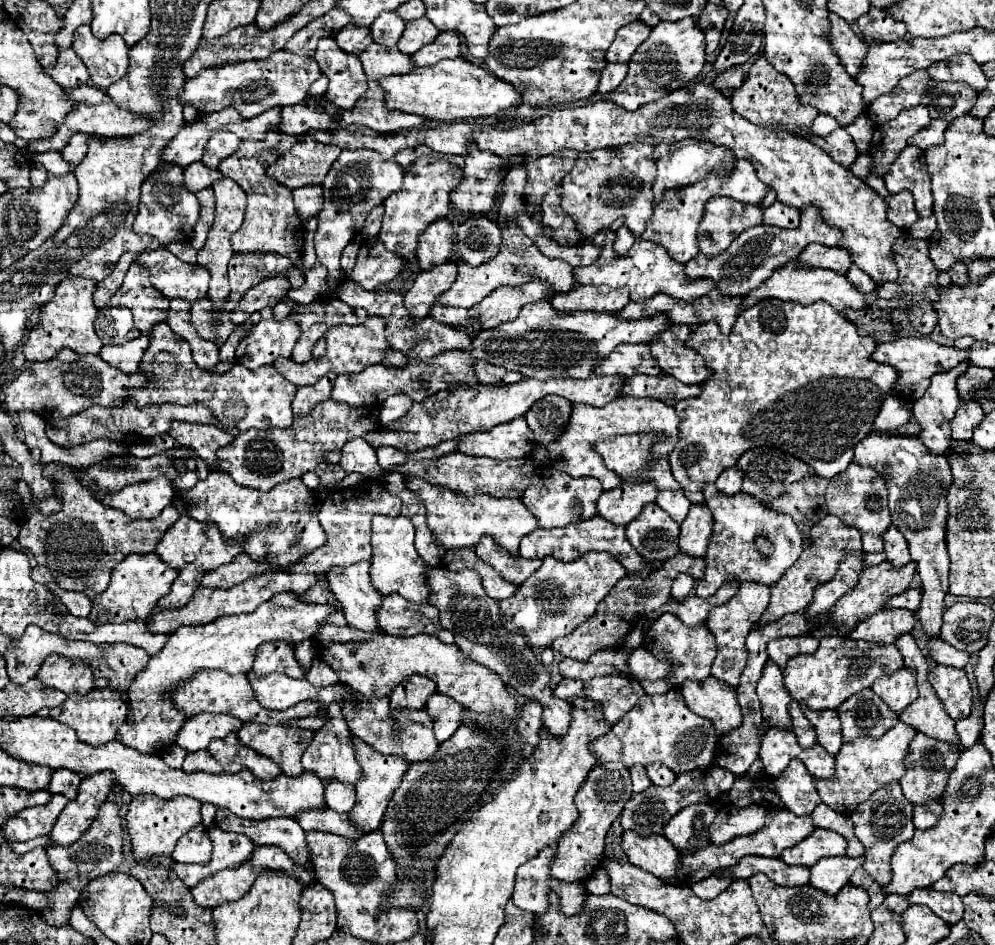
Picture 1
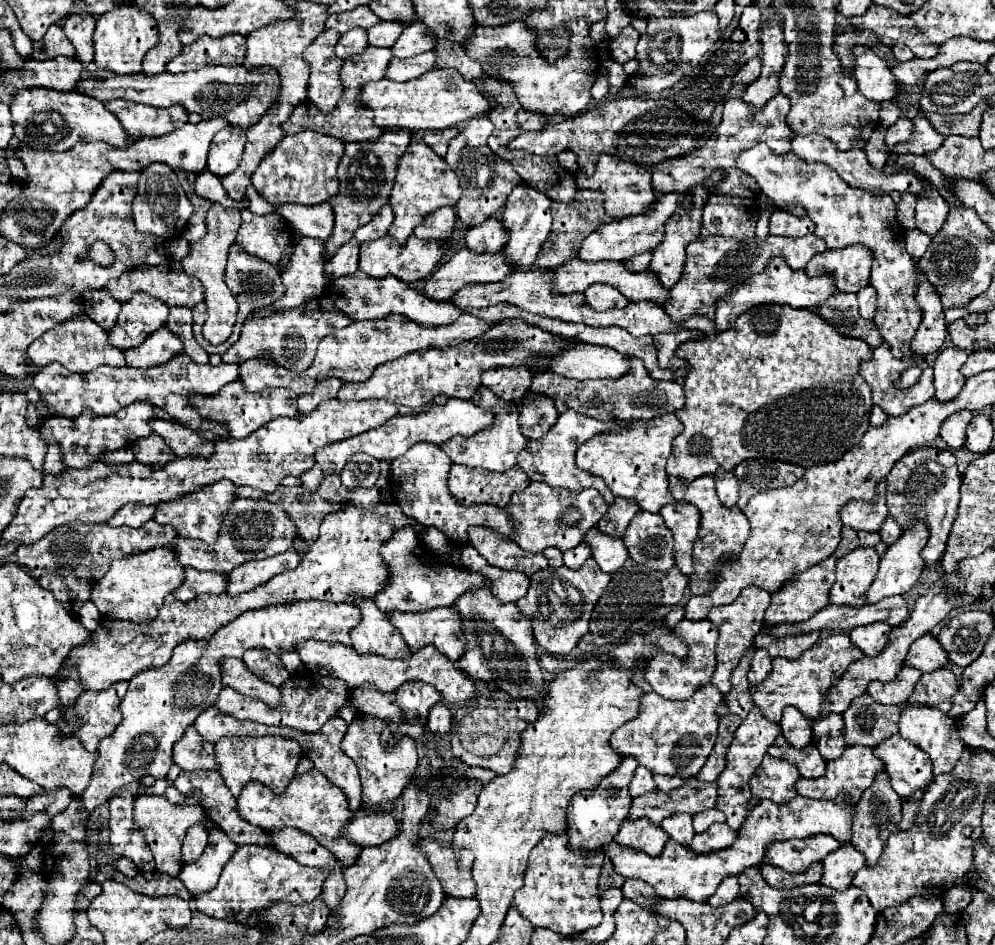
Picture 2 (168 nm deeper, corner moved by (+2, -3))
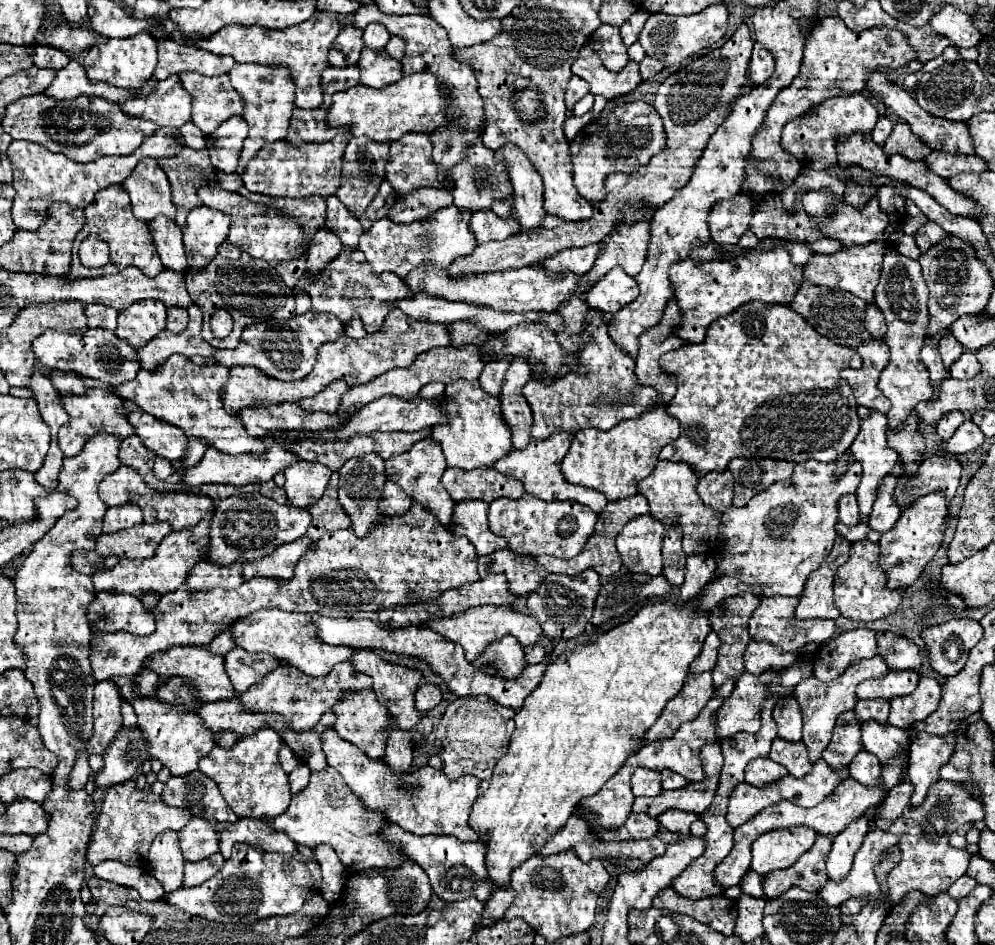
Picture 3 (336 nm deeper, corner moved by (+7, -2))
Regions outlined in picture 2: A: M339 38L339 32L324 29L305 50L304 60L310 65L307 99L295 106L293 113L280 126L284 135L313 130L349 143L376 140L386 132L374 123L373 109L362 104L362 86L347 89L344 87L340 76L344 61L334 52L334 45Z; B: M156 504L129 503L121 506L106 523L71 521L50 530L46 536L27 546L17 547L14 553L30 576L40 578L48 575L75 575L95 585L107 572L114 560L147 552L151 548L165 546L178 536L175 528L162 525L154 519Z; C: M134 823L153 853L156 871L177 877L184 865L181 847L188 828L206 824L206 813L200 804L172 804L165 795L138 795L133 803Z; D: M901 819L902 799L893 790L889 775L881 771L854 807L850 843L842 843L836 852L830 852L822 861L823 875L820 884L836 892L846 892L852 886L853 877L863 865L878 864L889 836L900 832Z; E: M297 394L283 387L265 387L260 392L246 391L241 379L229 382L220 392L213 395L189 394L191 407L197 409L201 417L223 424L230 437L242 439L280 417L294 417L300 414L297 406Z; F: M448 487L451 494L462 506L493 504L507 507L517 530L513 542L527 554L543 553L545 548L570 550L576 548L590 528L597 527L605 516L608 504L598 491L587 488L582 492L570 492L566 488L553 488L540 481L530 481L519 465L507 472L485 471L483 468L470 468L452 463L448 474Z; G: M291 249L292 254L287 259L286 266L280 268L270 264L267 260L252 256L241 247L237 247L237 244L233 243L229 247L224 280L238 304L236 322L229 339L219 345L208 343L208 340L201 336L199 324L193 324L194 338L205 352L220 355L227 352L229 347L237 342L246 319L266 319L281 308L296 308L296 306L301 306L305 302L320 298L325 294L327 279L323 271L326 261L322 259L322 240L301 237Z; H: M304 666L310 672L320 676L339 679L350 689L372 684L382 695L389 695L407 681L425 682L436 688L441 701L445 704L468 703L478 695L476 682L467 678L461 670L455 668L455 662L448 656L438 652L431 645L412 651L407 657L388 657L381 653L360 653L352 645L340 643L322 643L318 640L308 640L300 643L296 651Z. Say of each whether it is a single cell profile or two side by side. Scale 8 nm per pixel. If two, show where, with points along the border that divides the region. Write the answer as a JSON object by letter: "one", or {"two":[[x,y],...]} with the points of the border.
{"A":{"two":[[346,89],[331,112],[323,111],[307,99]]},"B":{"two":[[153,519],[149,519],[138,528],[127,525],[114,526],[105,523]]},"C":"one","D":{"two":[[850,844],[862,853],[866,864]]},"E":"one","F":{"two":[[530,481],[523,489],[516,491],[510,497],[507,506]]},"G":{"two":[[281,268],[279,277],[284,291],[269,304],[254,308],[247,315],[248,318]]},"H":"one"}

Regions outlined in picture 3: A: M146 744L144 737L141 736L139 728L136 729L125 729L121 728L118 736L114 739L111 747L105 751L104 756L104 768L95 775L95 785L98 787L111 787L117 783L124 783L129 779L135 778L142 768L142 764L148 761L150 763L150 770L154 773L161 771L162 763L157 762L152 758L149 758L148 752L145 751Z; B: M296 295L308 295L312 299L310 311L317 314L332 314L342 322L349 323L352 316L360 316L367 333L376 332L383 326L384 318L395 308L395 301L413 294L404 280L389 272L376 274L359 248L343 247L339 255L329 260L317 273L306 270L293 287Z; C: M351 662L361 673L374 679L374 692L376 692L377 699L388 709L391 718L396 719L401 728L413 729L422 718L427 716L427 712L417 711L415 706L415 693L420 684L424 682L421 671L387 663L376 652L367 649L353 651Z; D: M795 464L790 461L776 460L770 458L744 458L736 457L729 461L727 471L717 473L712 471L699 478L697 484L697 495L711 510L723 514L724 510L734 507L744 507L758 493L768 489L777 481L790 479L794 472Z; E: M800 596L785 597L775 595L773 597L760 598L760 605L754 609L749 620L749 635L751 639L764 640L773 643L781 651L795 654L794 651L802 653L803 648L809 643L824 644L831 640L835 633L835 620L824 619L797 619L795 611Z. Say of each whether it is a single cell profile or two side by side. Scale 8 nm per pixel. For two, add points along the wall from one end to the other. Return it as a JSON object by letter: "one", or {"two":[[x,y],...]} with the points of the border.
{"A":"one","B":"one","C":"one","D":{"two":[[727,470],[731,473],[733,479],[732,504]]},"E":"one"}

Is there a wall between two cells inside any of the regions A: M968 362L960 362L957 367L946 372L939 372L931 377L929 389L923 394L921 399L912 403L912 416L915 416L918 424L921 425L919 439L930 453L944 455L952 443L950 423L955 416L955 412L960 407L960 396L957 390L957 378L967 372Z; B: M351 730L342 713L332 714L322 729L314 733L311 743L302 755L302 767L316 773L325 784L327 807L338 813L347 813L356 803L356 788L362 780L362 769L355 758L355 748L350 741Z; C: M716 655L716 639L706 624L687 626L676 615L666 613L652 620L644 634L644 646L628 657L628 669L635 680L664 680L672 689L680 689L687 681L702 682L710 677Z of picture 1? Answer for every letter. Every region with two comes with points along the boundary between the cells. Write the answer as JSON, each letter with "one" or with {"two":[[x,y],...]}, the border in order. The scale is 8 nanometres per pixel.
{"A":"one","B":{"two":[[325,784],[331,779],[336,779],[341,783],[348,783],[354,787]]},"C":{"two":[[644,646],[656,657],[669,663],[670,668],[664,679]]}}

